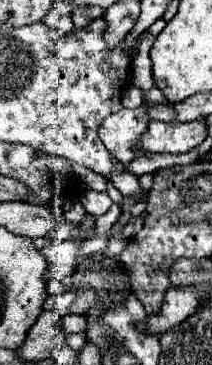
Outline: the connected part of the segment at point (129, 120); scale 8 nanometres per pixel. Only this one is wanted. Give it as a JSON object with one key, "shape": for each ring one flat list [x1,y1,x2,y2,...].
{"shape":[[151,88,149,92,145,92,145,104,143,106,139,106,135,110,121,108,119,112,113,112,111,116,107,116,101,122,99,138,105,144,105,148,111,152,111,156,115,156,119,162,129,164,137,156,143,154,143,150,135,146,135,142,147,130,147,124,149,124,147,106,151,106,151,104,171,106,169,102,163,100,163,96,159,94,157,88]]}

